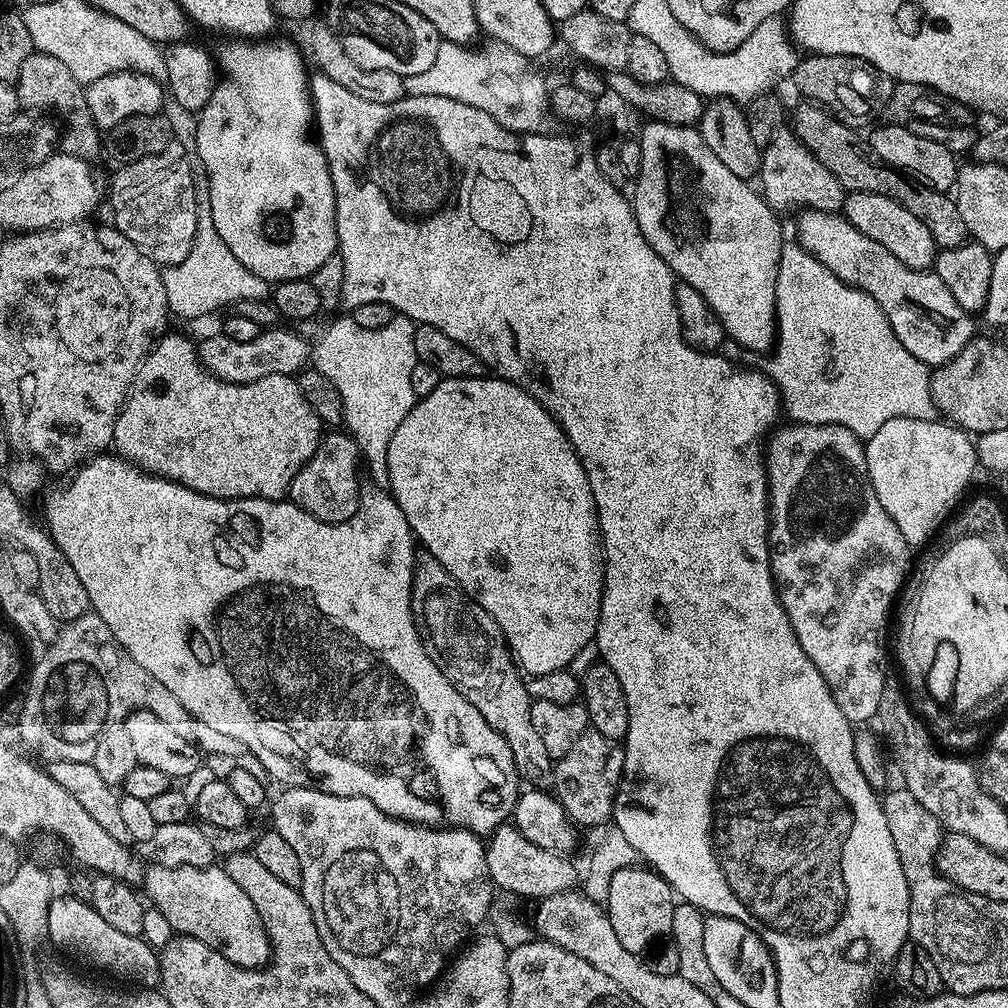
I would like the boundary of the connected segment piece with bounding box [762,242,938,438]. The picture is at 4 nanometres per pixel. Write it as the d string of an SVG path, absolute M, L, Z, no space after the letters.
M798 242L785 243L780 255L778 282L776 283L776 342L770 354L765 355L763 360L762 371L779 388L783 411L787 415L789 412L792 415L789 417L798 424L833 424L834 426L844 426L846 430L850 430L855 436L867 438L875 434L886 422L890 422L890 418L935 420L938 416L936 403L932 401L932 391L930 390L932 377L929 365L922 363L918 358L914 358L914 354L910 354L910 350L906 350L902 346L902 342L898 342L898 338L894 334L894 330L882 310L882 306L878 306L878 302L874 302L874 298L870 293L864 292L860 288L854 288L852 285L840 280L818 258L814 258L814 254L810 254Z

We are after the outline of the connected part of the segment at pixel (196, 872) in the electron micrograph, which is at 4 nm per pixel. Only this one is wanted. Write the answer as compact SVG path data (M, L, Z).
M153 863L145 871L142 892L156 903L161 918L173 928L173 933L198 938L198 942L206 942L222 958L243 968L262 968L272 959L272 947L254 902L222 866L167 868Z

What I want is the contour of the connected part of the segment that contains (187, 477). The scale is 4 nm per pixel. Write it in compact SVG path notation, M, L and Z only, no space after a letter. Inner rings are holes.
M169 331L160 337L152 346L152 351L147 352L140 366L136 370L136 375L132 377L132 386L128 389L124 407L120 409L116 425L114 426L114 448L125 460L130 461L138 468L152 473L153 476L163 476L165 480L173 480L182 486L186 486L195 492L201 492L214 498L223 500L241 500L251 496L261 496L263 500L283 500L288 496L288 488L292 485L294 474L302 470L302 466L314 454L314 450L322 439L322 425L318 414L310 410L306 398L302 398L302 390L299 383L293 377L282 374L270 374L270 378L258 378L258 382L249 384L231 384L222 382L214 378L208 369L200 363L200 353L195 343L191 344L180 332Z

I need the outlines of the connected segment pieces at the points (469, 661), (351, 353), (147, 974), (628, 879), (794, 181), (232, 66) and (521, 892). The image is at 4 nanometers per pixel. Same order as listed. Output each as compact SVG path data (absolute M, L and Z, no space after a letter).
M421 555L416 561L416 569L412 571L412 617L416 619L416 628L420 631L420 640L424 643L426 654L446 674L446 678L452 685L461 692L506 738L506 746L510 746L510 754L514 758L516 775L521 781L529 780L527 783L532 786L539 785L539 780L544 780L553 775L554 760L546 754L546 745L538 735L538 730L534 730L534 722L530 722L530 710L533 699L528 695L525 677L522 675L513 655L508 649L508 643L504 640L502 630L478 602L474 602L468 597L464 588L455 578L447 572L432 556Z
M399 314L393 315L392 320L382 326L382 330L365 330L358 326L358 322L352 320L351 315L340 316L320 336L320 341L314 344L310 352L311 363L330 382L334 382L334 390L342 394L342 410L344 411L343 427L349 436L356 441L360 447L360 455L366 470L372 474L371 480L375 487L385 490L390 489L390 478L388 477L388 451L390 450L390 438L394 438L394 430L402 426L402 418L410 414L418 397L410 383L414 366L418 363L416 351L414 350L414 330L416 321L409 316Z
M71 898L53 899L49 906L46 936L56 944L69 948L72 952L81 952L92 964L113 972L116 976L125 976L133 980L136 986L156 986L160 983L160 957L157 949L147 944L147 939L122 934L110 922L102 919L102 914L94 910L91 904Z
M633 866L618 869L608 883L606 911L618 942L626 950L643 953L649 944L667 937L672 930L674 910L678 903L672 887L648 866Z
M788 126L780 128L762 149L759 180L765 202L777 214L809 208L819 212L840 212L844 207L846 193L838 178L834 178L834 174L830 174L830 170L826 170L826 166L822 166L814 154L810 154L810 150Z
M232 38L220 48L220 53L215 53L214 59L222 75L216 81L216 89L212 97L206 102L206 106L200 109L197 115L197 146L203 165L210 180L210 210L214 218L214 230L218 230L218 238L230 246L230 254L250 270L250 274L258 274L258 278L267 280L269 285L275 286L287 280L306 280L326 262L326 258L337 255L336 243L336 195L330 178L328 163L324 157L319 143L308 137L308 128L313 127L314 113L312 110L312 94L310 91L310 74L304 70L305 57L301 49L295 44L287 44L284 40L272 40L273 38Z
M505 822L492 831L484 846L484 865L489 881L499 891L501 888L516 896L529 896L532 902L539 902L550 894L567 892L577 887L578 872L576 876L576 868L568 859L567 855L554 850L542 850L542 846L526 842L524 835L511 822Z

